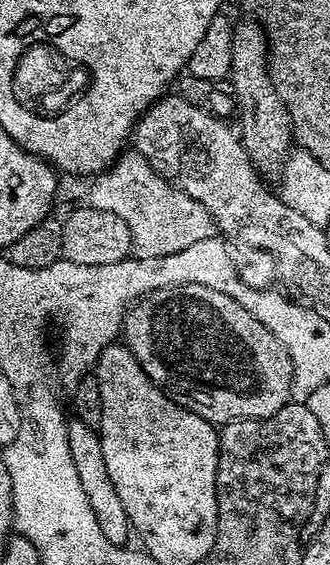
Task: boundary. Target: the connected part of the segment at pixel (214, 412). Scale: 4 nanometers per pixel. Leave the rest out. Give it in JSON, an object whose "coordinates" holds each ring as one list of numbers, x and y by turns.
{"coordinates":[[188,284,145,294,126,311,121,333,124,345,136,356,146,375,161,386,172,401,188,408,188,412,196,412,196,416,214,423,215,427,221,428,241,418,267,418,291,401,294,365,286,349,252,312,232,300,232,296,216,292,216,288]]}

